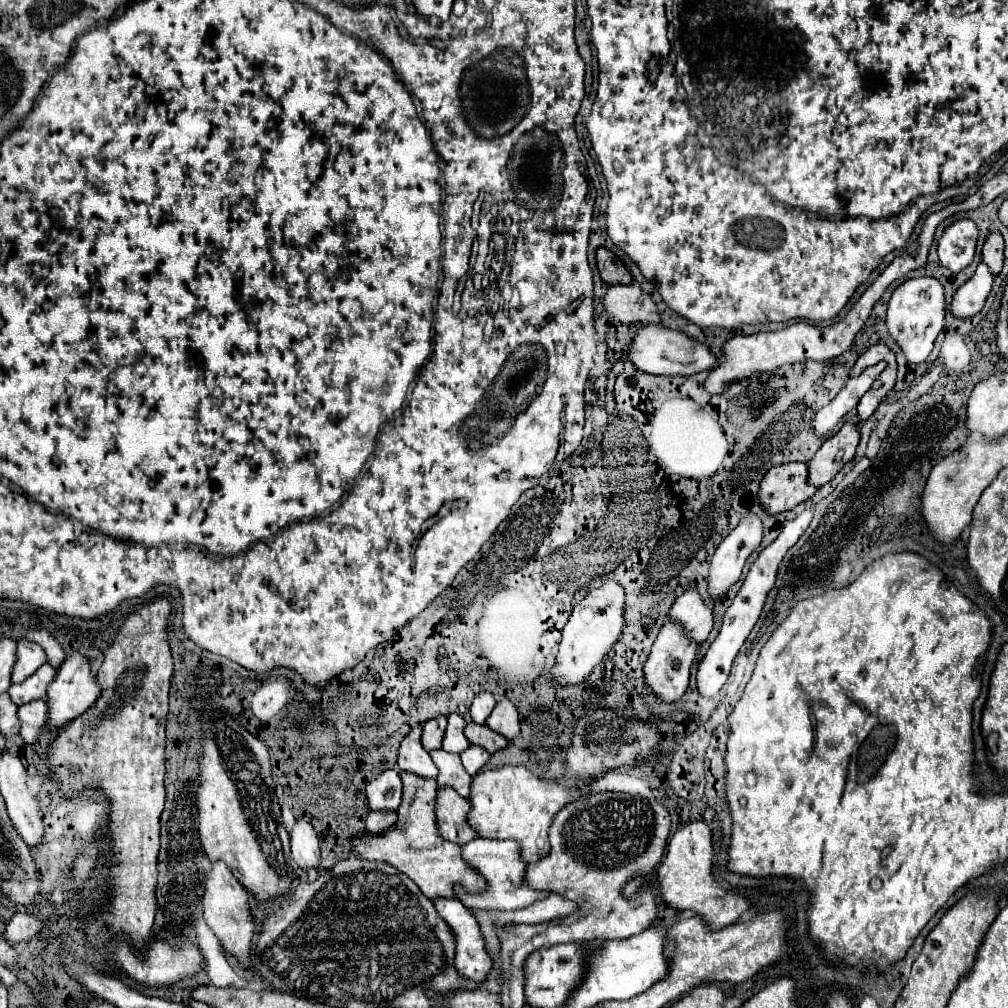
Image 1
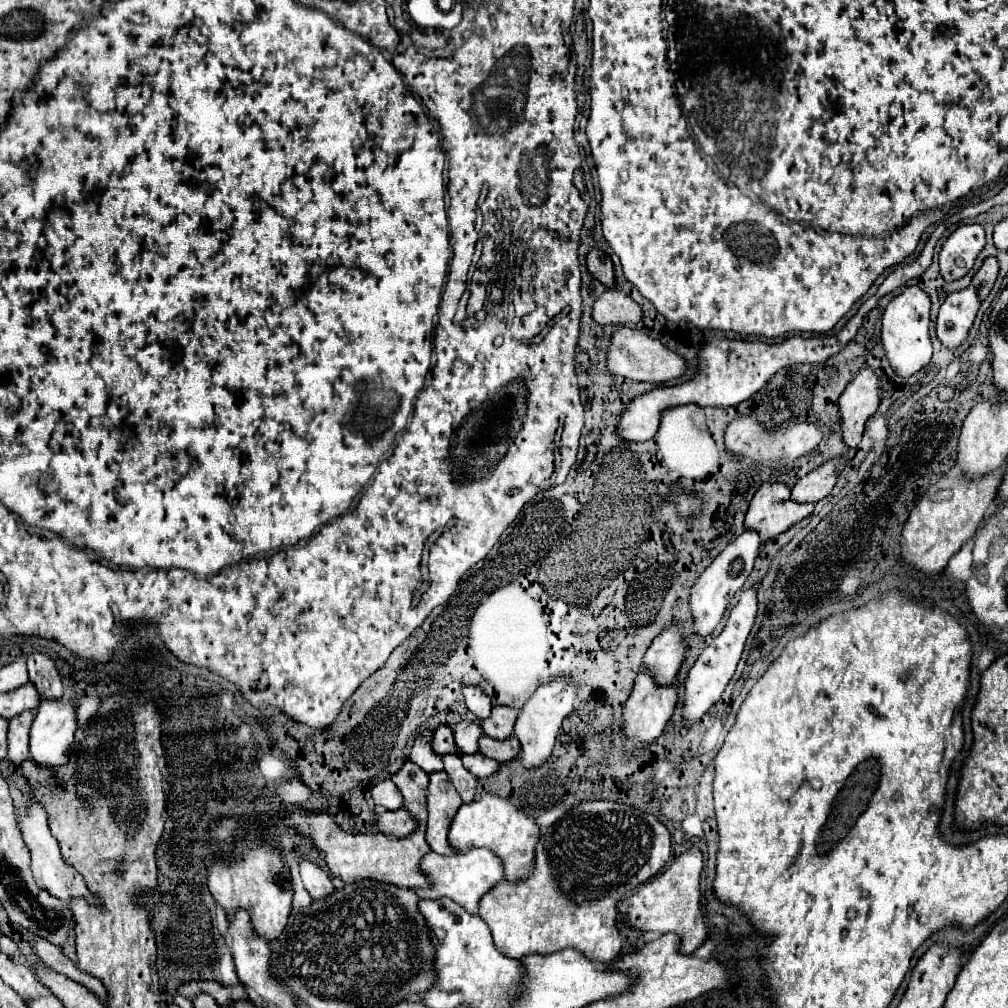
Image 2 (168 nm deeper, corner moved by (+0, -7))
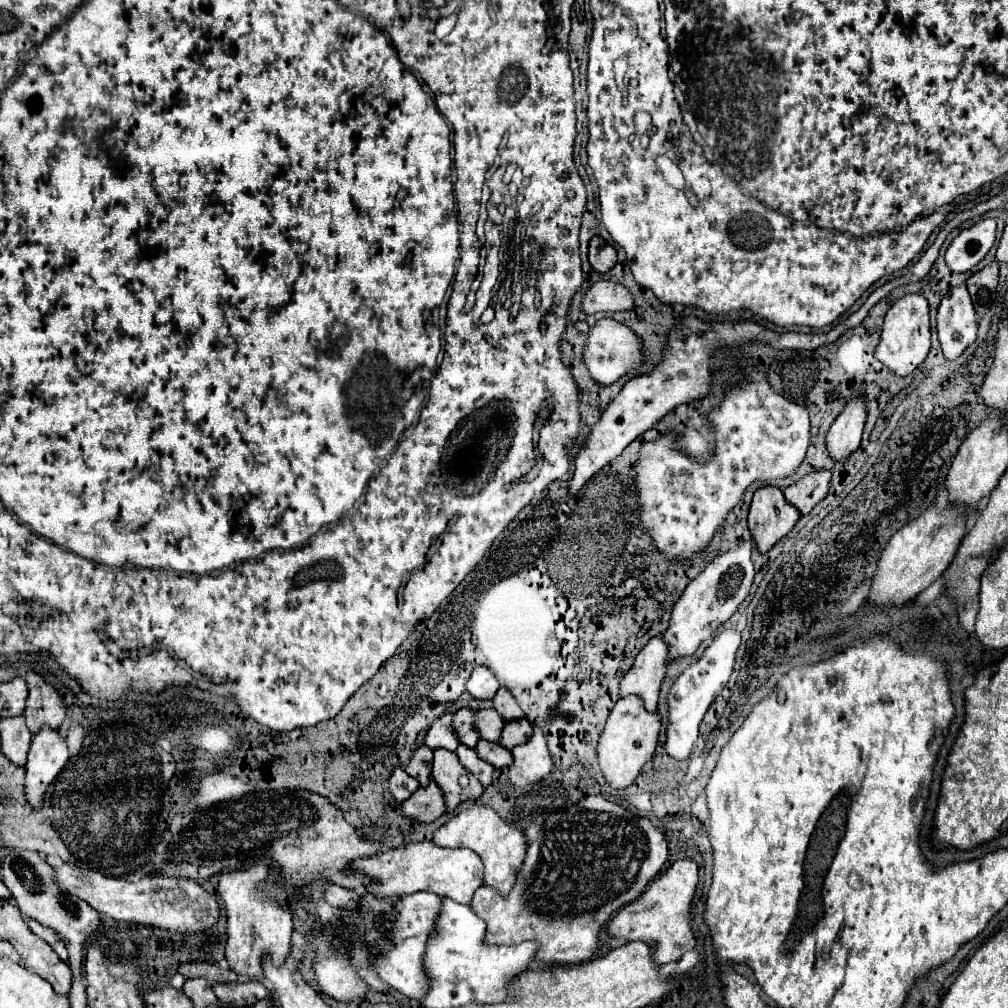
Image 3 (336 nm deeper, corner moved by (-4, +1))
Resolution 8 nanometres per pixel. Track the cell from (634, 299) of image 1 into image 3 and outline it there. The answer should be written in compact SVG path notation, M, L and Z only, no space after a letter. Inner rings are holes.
M597 281L593 283L581 303L583 313L615 313L615 311L629 311L633 307L631 293L615 281Z

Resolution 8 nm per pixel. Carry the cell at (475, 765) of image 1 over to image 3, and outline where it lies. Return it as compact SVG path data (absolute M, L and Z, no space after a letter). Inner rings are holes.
M481 739L475 749L477 749L477 753L479 753L485 761L489 761L489 763L495 765L495 767L509 767L509 765L513 763L511 751L505 749L503 745L499 745L499 743L489 743L489 741Z

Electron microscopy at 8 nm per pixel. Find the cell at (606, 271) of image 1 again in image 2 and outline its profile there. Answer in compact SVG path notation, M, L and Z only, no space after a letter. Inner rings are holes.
M591 249L587 255L587 269L589 273L601 281L605 287L613 289L615 287L615 273L613 273L613 261L609 255L601 249Z

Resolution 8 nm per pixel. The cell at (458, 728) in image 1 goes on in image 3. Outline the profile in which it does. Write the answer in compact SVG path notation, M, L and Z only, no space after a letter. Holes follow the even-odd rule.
M479 709L477 711L477 729L483 739L497 743L501 739L503 725L505 725L505 719L495 709Z

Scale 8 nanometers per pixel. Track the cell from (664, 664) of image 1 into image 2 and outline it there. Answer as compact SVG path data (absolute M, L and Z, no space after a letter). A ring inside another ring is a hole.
M643 669L637 675L633 693L631 693L631 697L629 697L629 701L625 703L625 709L623 709L623 729L625 729L625 735L629 737L627 749L631 749L631 751L639 749L639 747L651 743L653 739L657 739L663 733L667 721L673 715L675 703L677 703L677 683L657 685L655 679L649 675L649 671Z

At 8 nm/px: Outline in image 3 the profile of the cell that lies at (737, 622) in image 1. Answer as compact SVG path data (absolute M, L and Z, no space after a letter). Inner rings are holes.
M725 629L719 633L719 637L711 643L711 647L705 651L705 655L685 669L681 677L673 683L669 695L667 695L667 713L669 713L669 723L667 723L667 741L665 741L665 751L675 759L675 761L685 761L691 753L693 743L697 741L699 733L699 723L703 715L707 713L709 705L715 701L715 697L723 691L727 685L733 663L735 663L735 653L741 641L741 633L735 629Z

